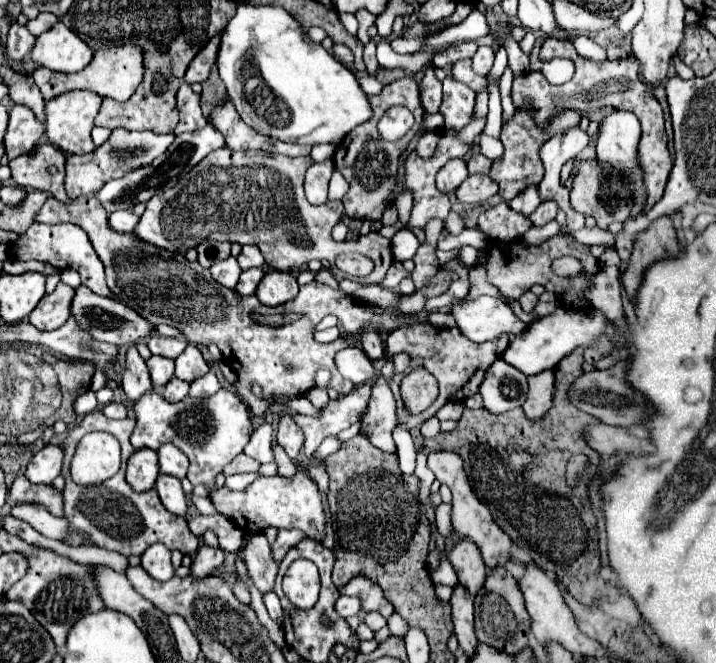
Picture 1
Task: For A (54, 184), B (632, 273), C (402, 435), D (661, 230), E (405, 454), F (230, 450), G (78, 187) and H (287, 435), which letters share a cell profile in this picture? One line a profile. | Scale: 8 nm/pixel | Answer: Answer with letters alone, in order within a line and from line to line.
A
B D
C E
F
G
H

